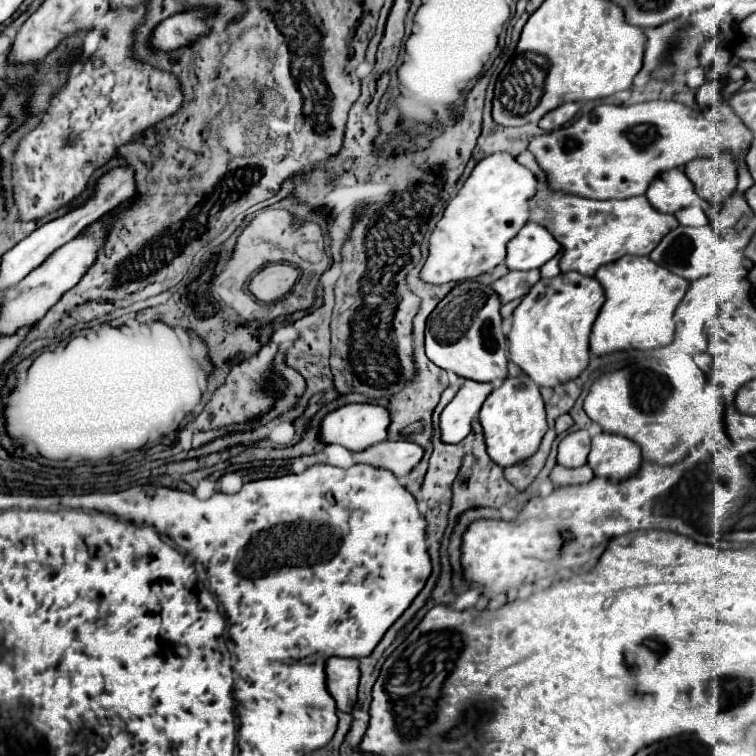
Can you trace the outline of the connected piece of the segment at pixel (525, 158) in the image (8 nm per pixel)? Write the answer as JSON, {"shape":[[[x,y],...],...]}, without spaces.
{"shape":[[[522,152],[516,160],[526,166],[538,180],[538,192],[530,202],[530,220],[548,228],[548,232],[562,246],[560,272],[578,272],[582,276],[594,276],[594,272],[608,262],[614,262],[626,254],[646,256],[650,254],[662,236],[678,228],[678,220],[672,214],[660,214],[650,206],[646,196],[634,196],[626,200],[590,200],[568,192],[552,192],[546,172],[538,166],[532,152]]]}

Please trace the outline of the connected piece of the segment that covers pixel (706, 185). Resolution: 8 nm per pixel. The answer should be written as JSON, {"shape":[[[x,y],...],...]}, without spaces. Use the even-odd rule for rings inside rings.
{"shape":[[[730,156],[714,160],[692,160],[686,164],[686,176],[692,180],[696,194],[708,200],[716,210],[736,192],[736,164]]]}

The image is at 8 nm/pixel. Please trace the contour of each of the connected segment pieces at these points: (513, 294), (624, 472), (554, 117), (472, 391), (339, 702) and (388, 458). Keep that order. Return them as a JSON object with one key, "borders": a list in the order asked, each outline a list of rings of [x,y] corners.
{"borders":[[[[534,270],[534,272],[508,272],[506,276],[502,276],[500,280],[496,280],[492,284],[492,290],[498,294],[502,304],[506,304],[510,300],[524,298],[538,280],[540,280],[538,270]]],[[[600,432],[592,438],[588,466],[596,476],[612,482],[624,482],[632,478],[642,466],[640,448],[624,436]]],[[[570,102],[570,104],[562,104],[560,108],[548,112],[540,122],[538,126],[544,130],[544,132],[552,132],[552,130],[558,130],[562,128],[564,124],[568,124],[578,112],[578,104],[576,102]]],[[[466,380],[458,390],[454,400],[440,414],[440,440],[446,444],[456,444],[464,440],[472,430],[472,420],[480,412],[482,402],[493,390],[490,382]]],[[[332,656],[326,660],[326,688],[340,712],[350,712],[356,704],[358,678],[360,670],[356,658]]],[[[386,440],[382,444],[376,444],[374,448],[368,448],[366,452],[356,452],[352,456],[358,464],[372,464],[378,468],[386,468],[396,476],[404,476],[422,460],[424,448],[408,440]]]]}

